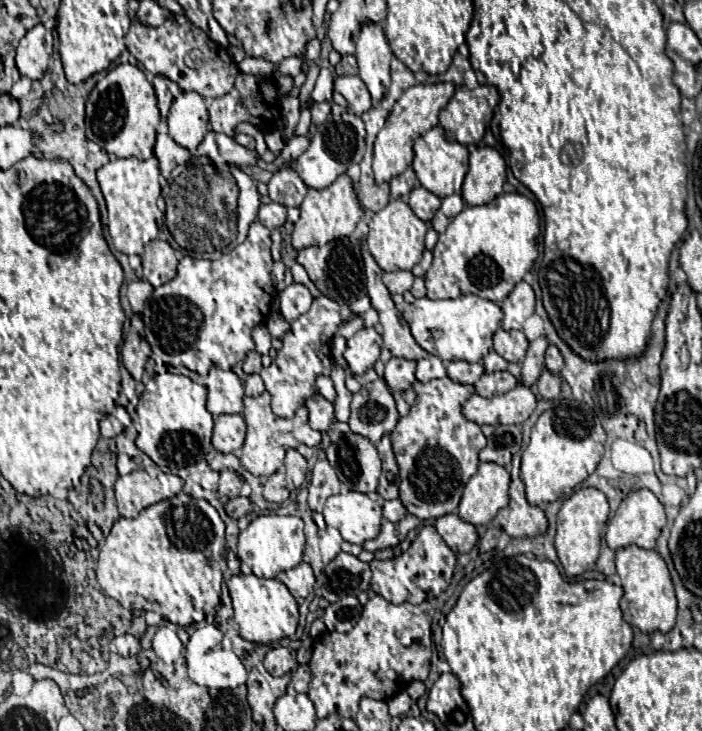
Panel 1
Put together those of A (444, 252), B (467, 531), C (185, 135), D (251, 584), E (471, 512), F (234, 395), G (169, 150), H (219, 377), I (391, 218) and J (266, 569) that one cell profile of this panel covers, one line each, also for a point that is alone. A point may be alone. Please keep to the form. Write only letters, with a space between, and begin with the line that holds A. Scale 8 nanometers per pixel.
A
B
C
D
E
F H
G
I
J

